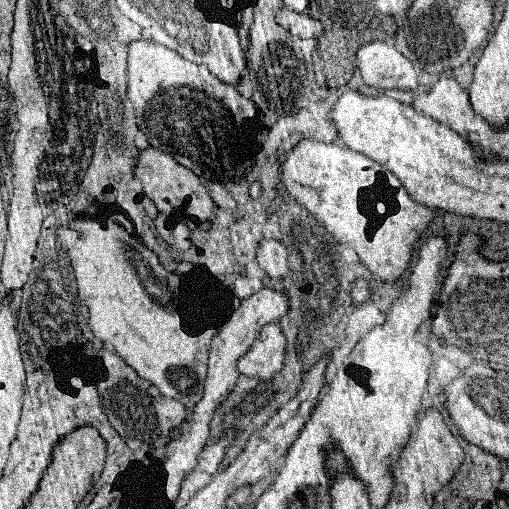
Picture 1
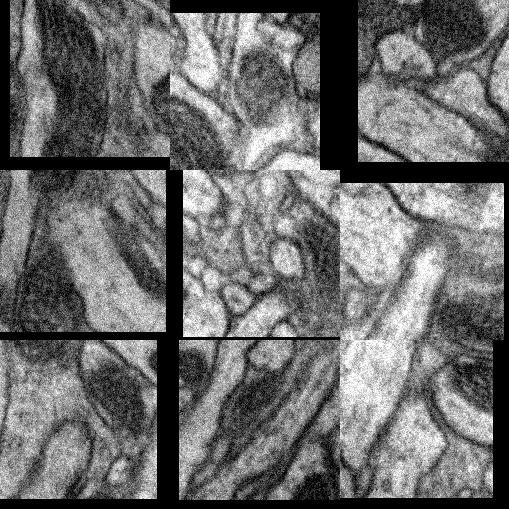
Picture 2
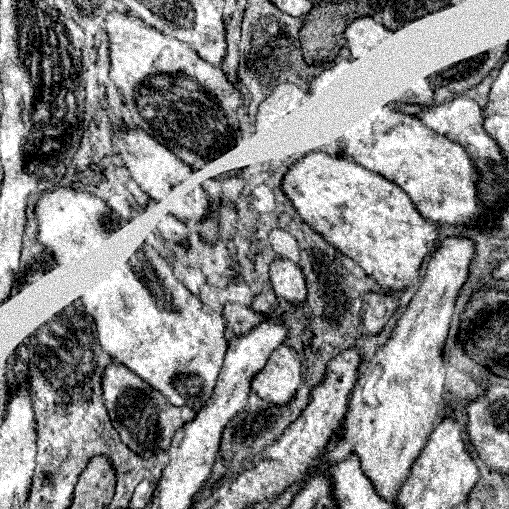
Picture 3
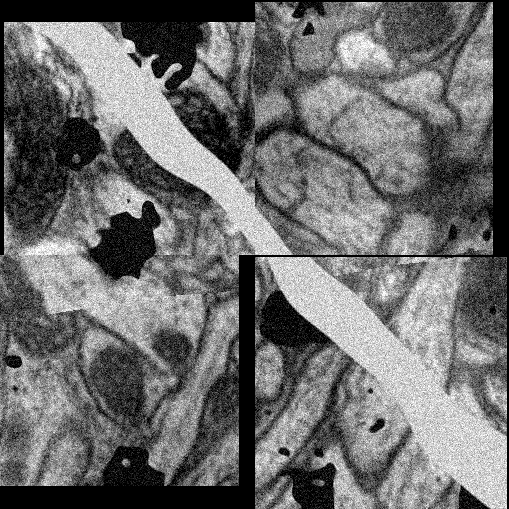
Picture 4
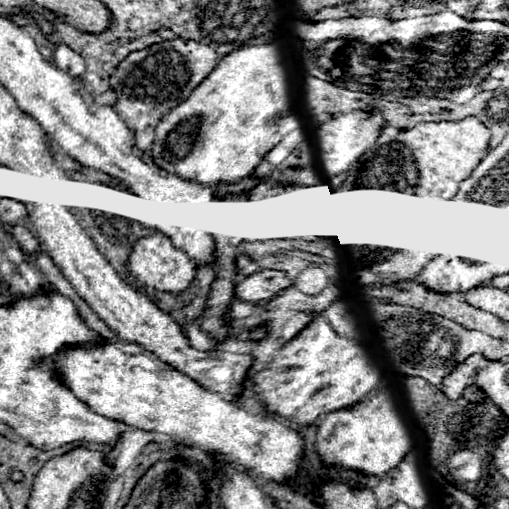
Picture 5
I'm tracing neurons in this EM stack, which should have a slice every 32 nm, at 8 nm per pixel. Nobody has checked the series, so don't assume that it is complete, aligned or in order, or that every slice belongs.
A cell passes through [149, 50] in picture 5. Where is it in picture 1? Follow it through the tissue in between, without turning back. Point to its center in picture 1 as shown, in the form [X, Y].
[137, 410]

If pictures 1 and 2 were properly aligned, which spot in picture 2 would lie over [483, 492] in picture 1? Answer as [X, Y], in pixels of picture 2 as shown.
[466, 481]

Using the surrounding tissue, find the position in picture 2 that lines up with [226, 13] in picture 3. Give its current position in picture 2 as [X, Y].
[217, 40]

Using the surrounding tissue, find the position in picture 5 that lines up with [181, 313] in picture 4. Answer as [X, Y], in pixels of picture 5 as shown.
[209, 155]

